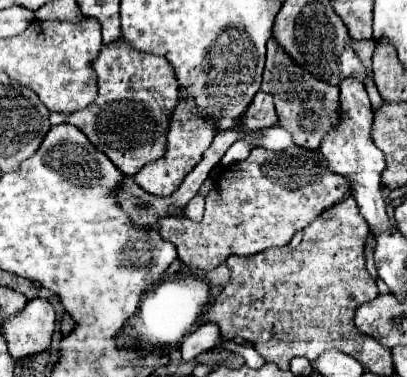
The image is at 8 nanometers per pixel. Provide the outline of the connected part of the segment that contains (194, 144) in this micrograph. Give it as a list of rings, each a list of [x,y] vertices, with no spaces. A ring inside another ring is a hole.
[[[179,98],[173,114],[171,114],[171,122],[169,122],[169,134],[167,134],[167,148],[165,148],[165,156],[145,164],[135,176],[133,180],[147,190],[149,194],[155,196],[171,196],[175,192],[175,188],[179,188],[179,184],[183,182],[183,178],[199,164],[199,160],[203,158],[203,152],[211,146],[213,138],[215,138],[215,130],[217,124],[211,120],[205,120],[203,116],[199,116],[199,108],[195,104],[195,100],[189,98]]]

